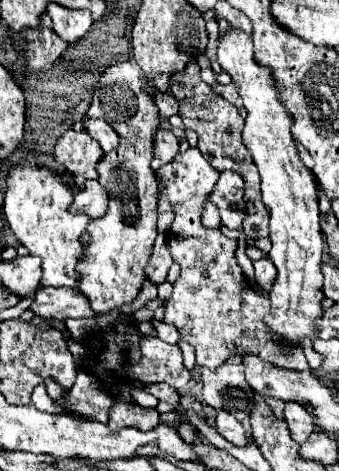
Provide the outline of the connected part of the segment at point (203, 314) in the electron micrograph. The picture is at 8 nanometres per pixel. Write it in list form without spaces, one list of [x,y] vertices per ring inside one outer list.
[[[190,147],[188,151],[178,153],[178,157],[174,157],[172,163],[158,169],[156,175],[158,179],[162,179],[168,199],[176,213],[176,219],[168,229],[166,237],[172,259],[180,265],[180,277],[174,281],[174,293],[164,303],[164,321],[174,325],[180,331],[180,337],[194,345],[196,363],[216,369],[230,355],[252,353],[282,369],[310,369],[300,344],[288,342],[293,348],[289,354],[283,354],[280,347],[283,338],[270,333],[270,329],[262,325],[262,317],[266,317],[270,301],[266,297],[258,297],[250,289],[250,283],[244,281],[244,273],[236,261],[238,243],[224,237],[218,229],[206,229],[200,221],[200,211],[206,203],[206,197],[212,193],[220,173],[210,167],[210,163],[202,157],[198,149]]]

